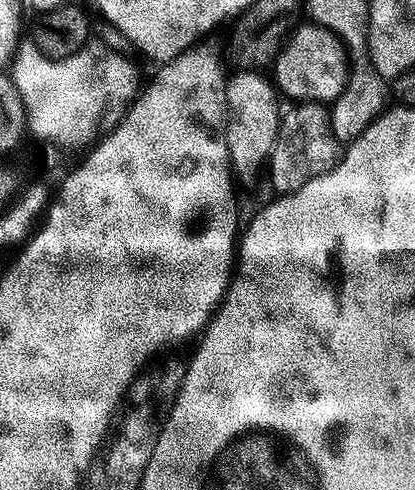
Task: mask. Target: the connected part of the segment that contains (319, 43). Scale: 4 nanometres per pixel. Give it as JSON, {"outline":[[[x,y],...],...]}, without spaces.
{"outline":[[[305,22],[289,33],[272,60],[273,83],[290,102],[317,102],[329,105],[344,90],[348,75],[348,57],[337,36],[319,24]]]}

